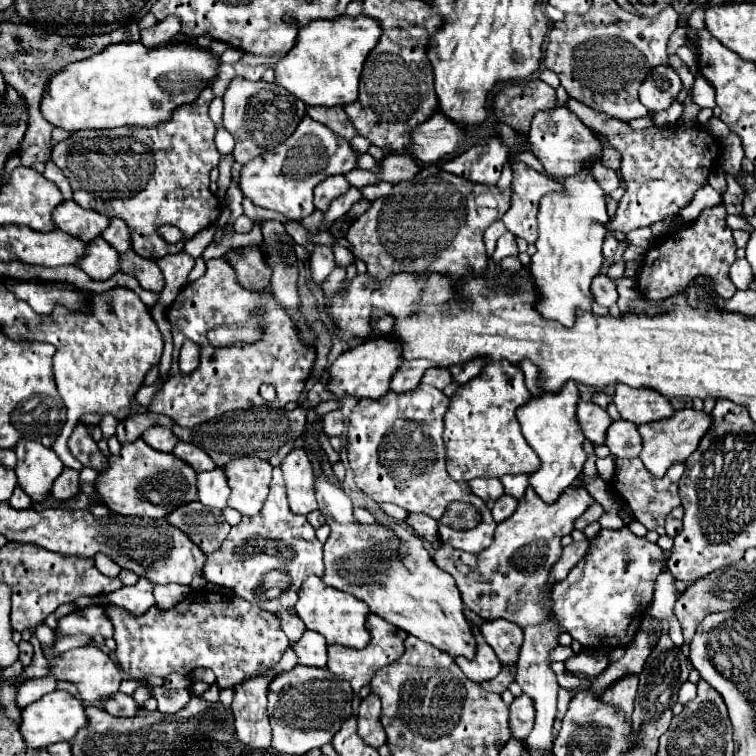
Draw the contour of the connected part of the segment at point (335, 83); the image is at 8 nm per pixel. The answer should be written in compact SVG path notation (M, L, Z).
M339 15L331 21L311 21L299 29L293 49L277 61L275 83L299 97L305 105L347 105L357 99L359 75L365 57L379 41L379 23L367 15Z

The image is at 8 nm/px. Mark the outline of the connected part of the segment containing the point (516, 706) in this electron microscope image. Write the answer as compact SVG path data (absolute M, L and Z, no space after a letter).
M527 695L515 697L515 701L509 707L509 729L511 729L511 737L525 739L527 733L531 733L533 719L535 719L535 709L531 705L531 697L527 697Z

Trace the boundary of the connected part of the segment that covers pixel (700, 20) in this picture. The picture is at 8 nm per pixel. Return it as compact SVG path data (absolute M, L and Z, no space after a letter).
M699 4L689 17L689 25L693 29L702 29L705 27L704 17L708 7L704 4Z

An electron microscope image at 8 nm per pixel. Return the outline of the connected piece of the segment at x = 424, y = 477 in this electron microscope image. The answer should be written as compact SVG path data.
M419 385L409 393L387 393L381 399L359 399L347 427L347 459L355 473L355 483L377 503L395 503L407 511L425 513L439 521L453 501L473 505L481 513L481 523L467 531L457 531L439 525L439 539L455 549L481 553L493 543L497 523L493 521L485 501L471 493L463 481L453 481L445 469L443 415L449 407L449 397L431 387Z

